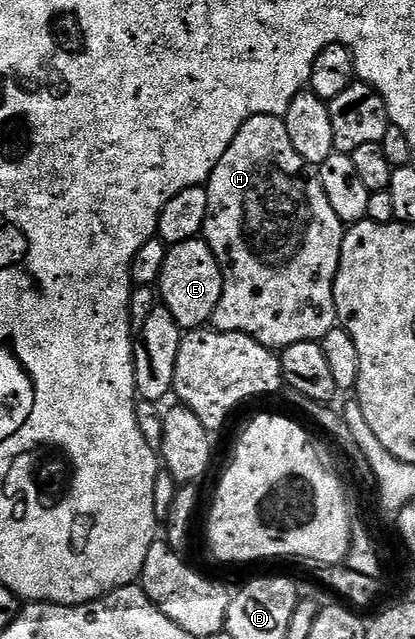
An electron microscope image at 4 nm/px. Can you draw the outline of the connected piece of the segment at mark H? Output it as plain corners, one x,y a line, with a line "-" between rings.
255,114
247,119
243,128
239,128
235,140
231,140
227,152
223,152
223,160
215,164
205,191
207,192
207,220
203,231
203,241
217,257
223,276
223,292
219,296
219,304
211,319
212,329
246,334
274,352
280,352
291,344
320,342
327,336
327,332
331,332
338,325
333,289
335,288
335,276
339,272
339,256
343,248
347,226
339,220
339,216
335,216
327,200
327,192
323,192
320,173
305,162
303,156
299,156
299,152
295,152
295,144
291,144
291,136
287,136
284,117
276,114

